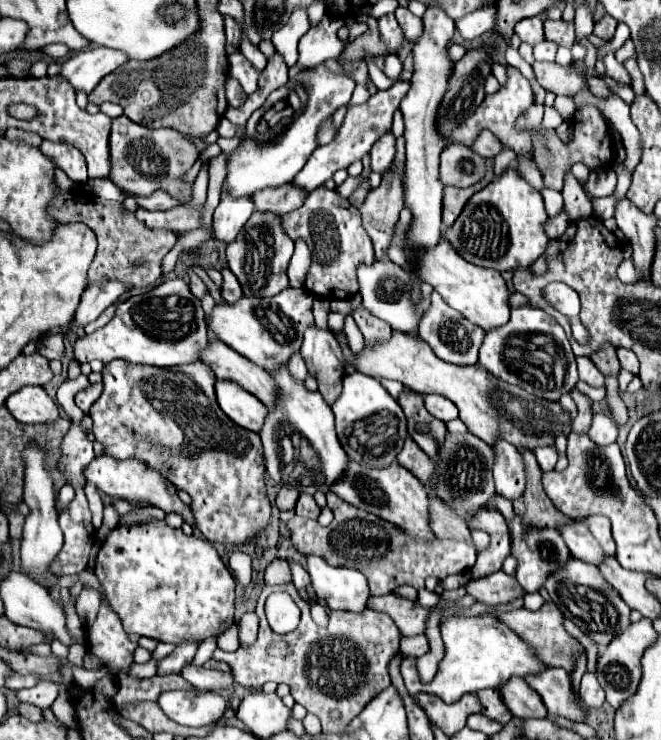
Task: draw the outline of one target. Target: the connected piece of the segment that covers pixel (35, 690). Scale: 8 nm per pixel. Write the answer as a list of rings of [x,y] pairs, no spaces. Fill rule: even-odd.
[[[31,687],[31,689],[17,691],[17,697],[23,703],[33,703],[39,709],[47,709],[57,699],[57,693],[59,693],[59,689],[55,689],[55,687]]]

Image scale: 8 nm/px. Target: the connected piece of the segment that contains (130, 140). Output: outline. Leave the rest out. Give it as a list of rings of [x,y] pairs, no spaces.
[[[125,115],[113,119],[111,127],[111,181],[133,195],[151,195],[155,191],[165,191],[179,203],[189,203],[193,199],[193,185],[183,181],[185,173],[193,167],[199,153],[195,145],[175,129],[149,129],[133,123]]]

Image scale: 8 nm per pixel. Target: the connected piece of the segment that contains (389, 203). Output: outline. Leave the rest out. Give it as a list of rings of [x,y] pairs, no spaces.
[[[387,171],[383,173],[381,185],[369,191],[365,203],[359,209],[363,217],[363,227],[373,241],[377,261],[387,255],[401,209],[403,209],[401,175]]]

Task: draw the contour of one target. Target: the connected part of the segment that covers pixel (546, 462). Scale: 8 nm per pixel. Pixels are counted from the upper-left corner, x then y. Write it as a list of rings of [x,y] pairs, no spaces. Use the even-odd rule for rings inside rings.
[[[539,447],[539,449],[535,449],[535,457],[537,457],[537,461],[539,461],[541,471],[553,471],[559,455],[557,455],[557,451],[551,449],[551,447]]]

